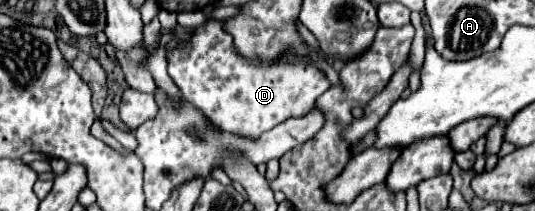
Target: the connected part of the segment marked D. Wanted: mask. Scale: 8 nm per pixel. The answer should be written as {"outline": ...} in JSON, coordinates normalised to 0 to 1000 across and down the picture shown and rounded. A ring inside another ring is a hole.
{"outline":[[[389,100],[366,137],[355,204],[314,242],[314,346],[351,488],[363,488],[415,621],[460,640],[460,659],[482,659],[538,555],[568,555],[617,412],[609,355],[546,251],[508,318],[464,308],[434,242],[434,175],[415,147],[411,100]]]}

